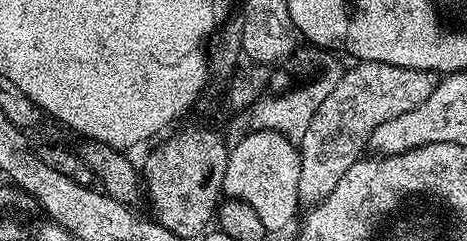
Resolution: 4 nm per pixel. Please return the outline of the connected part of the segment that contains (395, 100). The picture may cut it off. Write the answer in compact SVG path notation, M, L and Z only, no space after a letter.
M364 61L355 66L355 69L347 68L332 92L318 102L309 125L300 133L297 201L301 210L313 209L332 193L341 176L361 160L376 127L420 107L439 83L439 78L426 69L396 67L379 61Z

